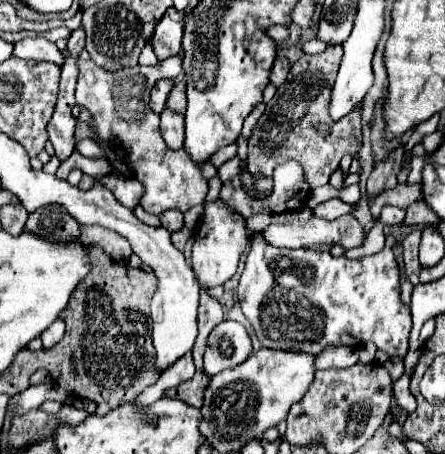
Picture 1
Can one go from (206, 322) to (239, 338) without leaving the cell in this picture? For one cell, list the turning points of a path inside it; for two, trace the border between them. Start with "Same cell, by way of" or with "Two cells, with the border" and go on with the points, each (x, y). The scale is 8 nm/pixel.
Two cells, with the border (203, 371), (204, 352), (206, 349), (207, 339), (209, 338), (211, 331), (217, 325), (219, 325), (219, 323), (222, 323), (225, 319)

